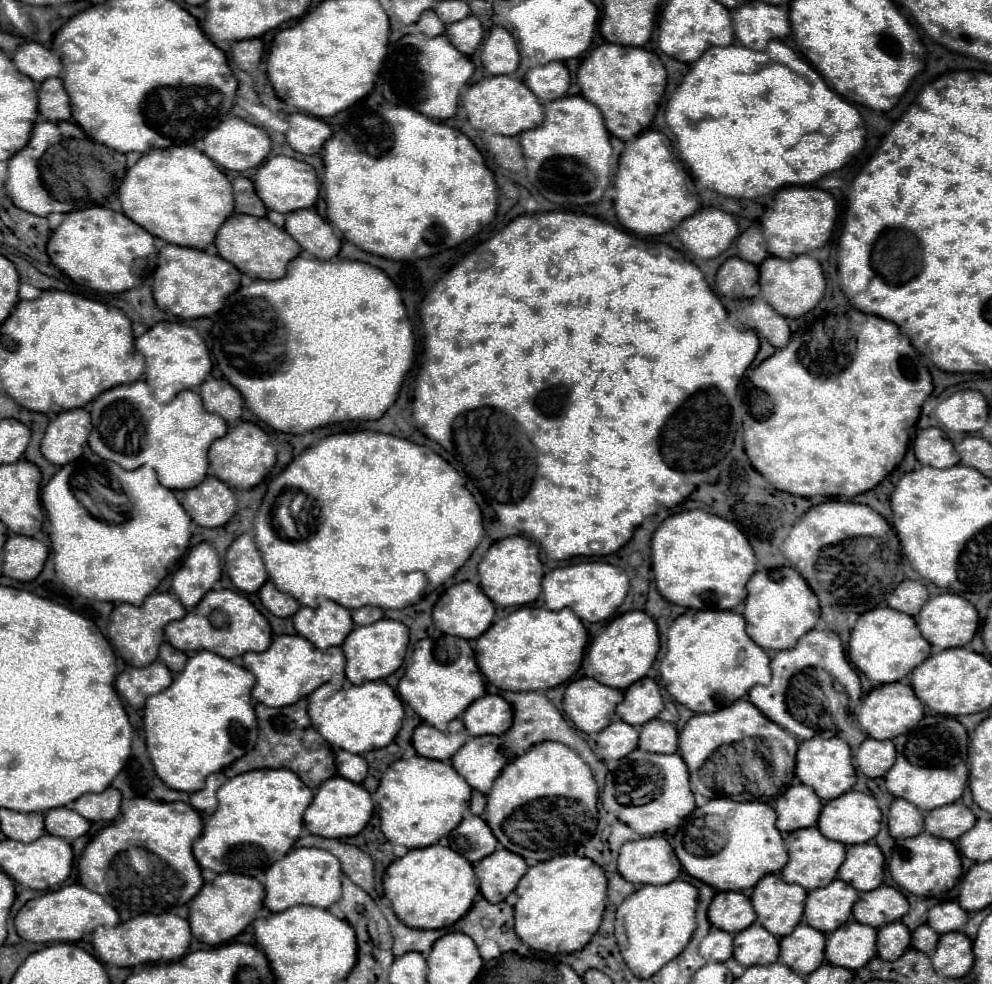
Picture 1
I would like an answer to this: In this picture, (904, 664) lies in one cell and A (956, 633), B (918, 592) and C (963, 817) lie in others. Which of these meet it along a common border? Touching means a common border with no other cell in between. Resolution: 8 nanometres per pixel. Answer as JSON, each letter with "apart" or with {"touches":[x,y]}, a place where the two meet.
{"A":{"touches":[922,633]},"B":{"touches":[900,611]},"C":"apart"}

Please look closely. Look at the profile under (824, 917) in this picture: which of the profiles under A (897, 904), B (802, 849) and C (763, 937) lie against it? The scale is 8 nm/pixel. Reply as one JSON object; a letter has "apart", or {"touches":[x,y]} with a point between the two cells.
{"A":{"touches":[853,905]},"B":{"touches":[823,886]},"C":"apart"}

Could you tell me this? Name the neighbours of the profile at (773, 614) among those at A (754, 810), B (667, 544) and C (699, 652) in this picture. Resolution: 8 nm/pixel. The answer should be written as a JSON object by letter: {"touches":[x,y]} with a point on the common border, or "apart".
{"A":"apart","B":{"touches":[746,583]},"C":{"touches":[750,636]}}

